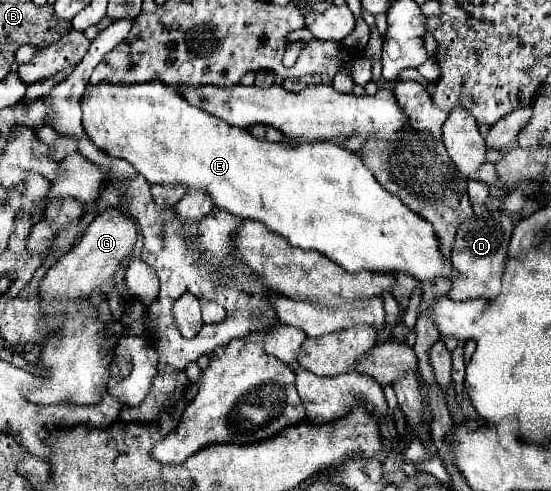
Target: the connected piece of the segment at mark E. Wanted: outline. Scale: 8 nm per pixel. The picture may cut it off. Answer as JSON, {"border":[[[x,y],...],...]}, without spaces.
{"border":[[[146,82],[146,84],[134,84],[134,86],[114,86],[114,84],[98,84],[94,86],[94,90],[90,90],[90,86],[86,86],[86,94],[82,98],[82,112],[84,112],[84,118],[82,118],[82,124],[84,124],[84,130],[88,134],[88,138],[100,148],[104,150],[106,154],[110,156],[116,156],[116,158],[124,158],[128,160],[138,174],[142,174],[150,184],[180,184],[188,190],[204,190],[214,206],[218,208],[226,208],[230,214],[234,216],[240,216],[240,218],[250,218],[250,220],[258,220],[262,224],[266,224],[272,232],[284,236],[292,246],[296,248],[302,248],[302,250],[318,250],[320,254],[324,254],[326,258],[334,260],[336,264],[340,264],[344,270],[348,272],[402,272],[402,274],[410,274],[414,276],[416,280],[422,280],[422,282],[434,282],[438,278],[450,278],[450,280],[456,280],[458,278],[458,270],[452,266],[450,260],[444,260],[442,258],[442,252],[440,252],[440,242],[438,242],[438,236],[432,228],[430,222],[426,222],[424,218],[420,218],[416,212],[412,212],[410,208],[404,206],[404,202],[386,192],[378,180],[374,178],[374,174],[364,166],[362,158],[356,156],[354,152],[334,144],[334,142],[300,142],[300,144],[284,144],[284,142],[270,142],[270,140],[258,140],[254,138],[246,128],[238,128],[238,126],[228,126],[226,122],[206,114],[204,110],[198,110],[196,106],[190,106],[178,92],[176,88],[172,86],[164,86],[160,82]]]}

